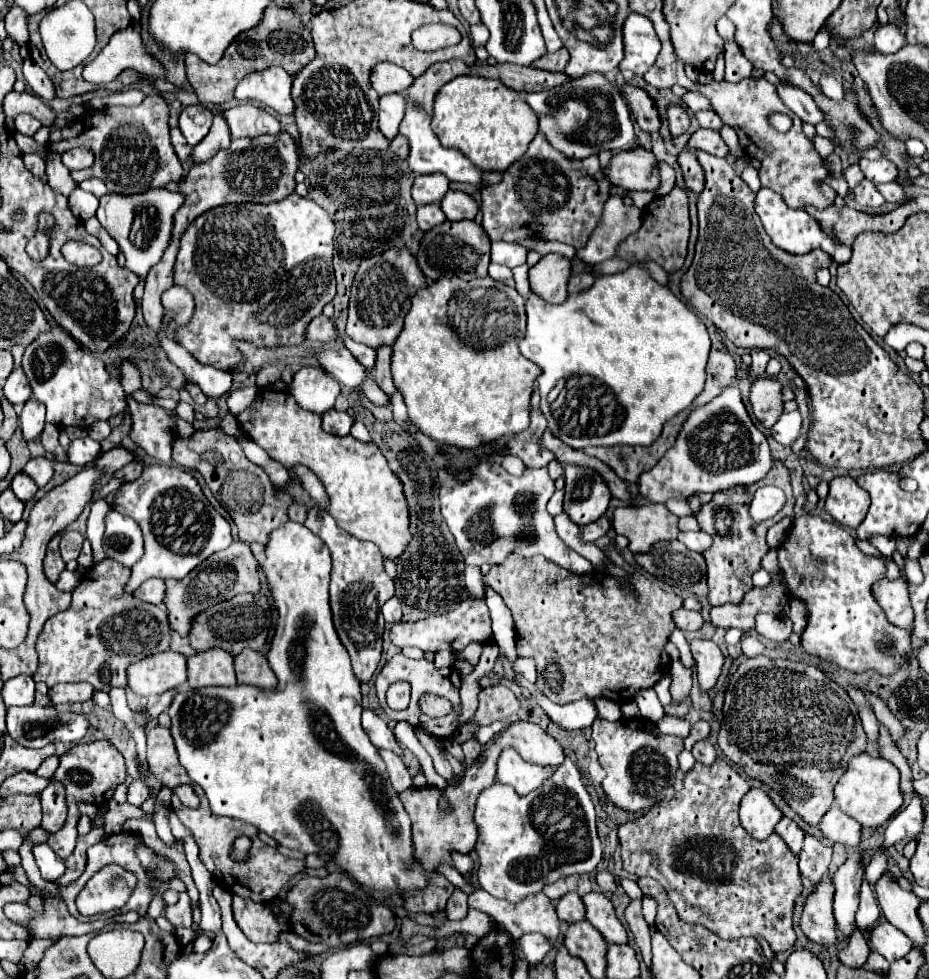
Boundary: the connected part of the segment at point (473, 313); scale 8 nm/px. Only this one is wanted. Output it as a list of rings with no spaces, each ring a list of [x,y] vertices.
[[[489,276],[487,278],[475,278],[469,282],[463,282],[459,278],[439,278],[437,282],[419,290],[419,294],[415,294],[415,298],[413,298],[411,310],[405,316],[405,326],[403,326],[399,338],[395,340],[395,344],[391,346],[393,348],[393,354],[391,354],[393,382],[403,392],[411,422],[423,434],[433,438],[435,442],[457,446],[457,448],[467,448],[467,450],[473,450],[473,448],[487,444],[487,442],[493,442],[493,440],[511,438],[517,432],[525,430],[529,426],[529,400],[531,400],[535,376],[539,376],[539,368],[533,362],[529,362],[527,358],[523,358],[519,348],[517,348],[517,342],[519,342],[519,338],[523,338],[523,334],[525,334],[525,300],[519,296],[519,292],[515,288],[509,288],[507,284],[497,282]]]

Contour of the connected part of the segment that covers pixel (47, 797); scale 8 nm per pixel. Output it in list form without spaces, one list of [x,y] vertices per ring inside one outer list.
[[[51,780],[51,784],[41,792],[41,802],[43,802],[41,828],[45,828],[47,832],[61,830],[61,826],[65,822],[65,816],[67,816],[63,784],[57,782],[57,780]]]

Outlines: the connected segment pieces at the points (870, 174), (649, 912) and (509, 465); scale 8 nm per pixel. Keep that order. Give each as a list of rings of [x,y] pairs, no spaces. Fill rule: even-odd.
[[[859,158],[859,168],[863,170],[865,178],[869,178],[871,182],[893,182],[899,174],[895,162],[881,158],[881,160],[867,160],[867,158]]]
[[[645,894],[645,896],[641,898],[641,902],[643,902],[643,916],[645,916],[647,924],[653,926],[653,924],[655,924],[655,914],[657,914],[657,900]]]
[[[512,455],[503,458],[502,466],[507,472],[513,472],[515,476],[521,476],[525,470],[522,460]]]

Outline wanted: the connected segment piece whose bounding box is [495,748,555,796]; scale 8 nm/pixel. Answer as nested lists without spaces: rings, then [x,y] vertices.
[[[507,748],[501,752],[497,760],[495,780],[501,784],[513,786],[513,790],[519,796],[527,796],[531,790],[537,790],[539,786],[543,786],[543,782],[551,778],[553,772],[555,770],[551,766],[525,762],[515,750]]]

